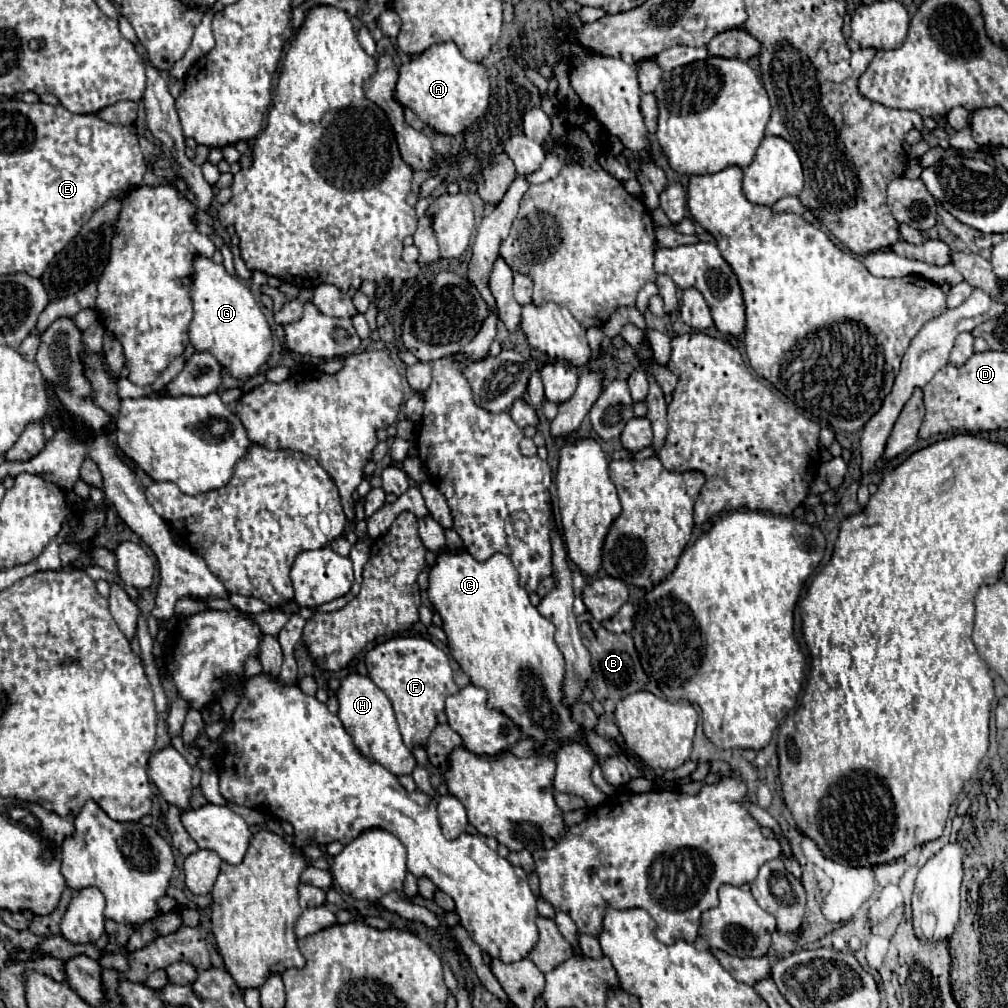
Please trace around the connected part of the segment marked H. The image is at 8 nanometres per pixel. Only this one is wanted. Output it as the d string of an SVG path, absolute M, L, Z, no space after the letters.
M355 673L343 679L337 697L339 697L339 719L345 725L347 733L353 737L353 743L359 749L359 753L369 761L383 765L397 777L411 775L411 771L415 769L415 757L401 739L391 701L385 697L385 693L381 693L381 689L377 689L377 685L369 677Z

